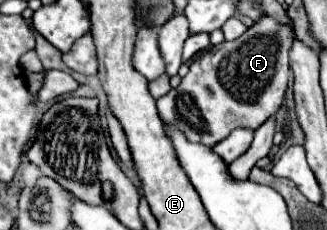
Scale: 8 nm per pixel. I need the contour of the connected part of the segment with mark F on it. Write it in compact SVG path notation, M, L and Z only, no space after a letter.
M261 17L239 39L225 41L201 53L201 57L191 63L181 85L157 101L161 121L181 129L189 141L209 147L223 141L233 129L243 127L255 131L263 121L271 119L283 103L289 85L291 39L293 33L287 25L271 17Z

